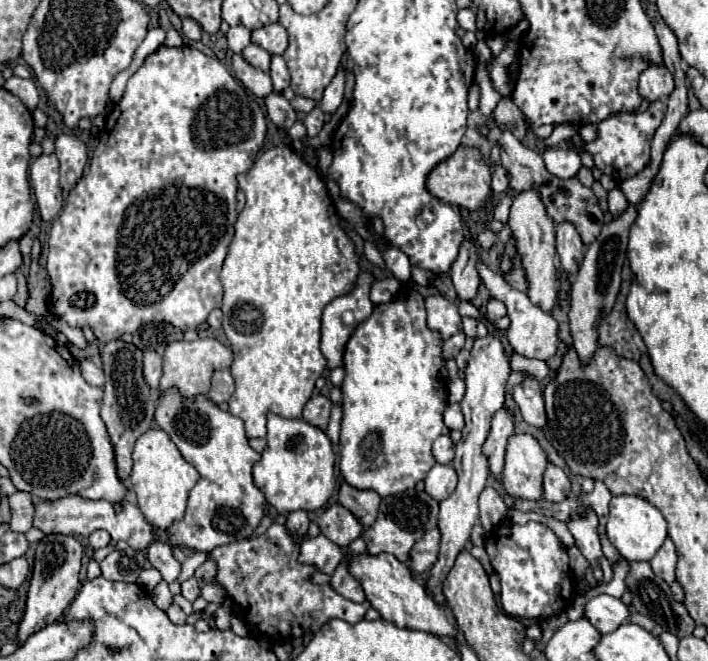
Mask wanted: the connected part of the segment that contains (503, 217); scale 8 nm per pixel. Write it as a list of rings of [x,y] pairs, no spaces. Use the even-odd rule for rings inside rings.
[[[503,197],[499,203],[497,203],[497,207],[495,207],[495,211],[493,211],[493,217],[497,219],[497,221],[501,221],[501,223],[505,223],[507,219],[509,219],[509,209],[511,209],[511,197]]]

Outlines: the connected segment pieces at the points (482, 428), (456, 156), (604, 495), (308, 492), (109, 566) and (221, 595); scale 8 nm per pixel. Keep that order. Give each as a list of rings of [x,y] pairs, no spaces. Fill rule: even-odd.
[[[489,333],[483,339],[475,339],[473,349],[471,349],[471,359],[469,367],[465,369],[465,383],[467,383],[467,393],[461,401],[461,409],[465,415],[465,429],[463,429],[463,439],[455,445],[455,459],[453,459],[453,467],[459,475],[459,483],[455,487],[455,491],[441,501],[441,511],[439,511],[439,533],[441,533],[441,547],[439,547],[439,559],[435,561],[435,565],[429,571],[427,583],[425,587],[429,589],[429,593],[433,595],[435,603],[439,603],[441,607],[445,607],[445,595],[441,591],[441,585],[447,577],[447,573],[451,571],[455,557],[465,549],[465,545],[469,543],[471,537],[471,529],[473,525],[477,525],[479,521],[479,509],[477,509],[477,497],[483,491],[483,487],[487,485],[489,479],[489,463],[487,457],[483,455],[483,443],[489,435],[489,423],[495,411],[499,411],[505,403],[505,383],[509,379],[511,367],[509,367],[509,359],[503,351],[501,339],[493,333]]]
[[[459,147],[447,161],[439,163],[431,171],[427,179],[427,189],[431,191],[431,195],[435,195],[441,201],[465,207],[469,211],[477,211],[491,201],[491,169],[477,147],[465,147],[465,149]]]
[[[595,481],[595,489],[593,489],[591,493],[581,493],[581,495],[577,497],[577,501],[591,505],[591,507],[595,509],[595,513],[597,513],[601,519],[605,519],[607,513],[609,513],[611,493],[609,493],[609,489],[607,489],[601,481]]]
[[[269,415],[267,447],[261,453],[261,459],[253,465],[253,481],[277,513],[287,515],[297,509],[315,511],[325,507],[335,489],[335,455],[329,437],[303,419]]]
[[[125,547],[123,551],[115,549],[101,561],[101,575],[107,581],[135,583],[139,573],[145,569],[145,563],[147,563],[145,551],[135,551],[131,547]]]
[[[209,581],[201,589],[201,596],[208,603],[221,604],[226,597],[226,592],[220,585]]]

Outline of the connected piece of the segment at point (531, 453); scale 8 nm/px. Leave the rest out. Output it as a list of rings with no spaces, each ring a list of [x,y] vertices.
[[[511,435],[505,455],[503,485],[513,497],[541,499],[547,455],[531,435]]]

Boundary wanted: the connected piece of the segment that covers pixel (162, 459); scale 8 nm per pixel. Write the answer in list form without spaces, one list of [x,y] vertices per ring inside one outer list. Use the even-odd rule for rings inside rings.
[[[157,427],[145,431],[135,445],[133,451],[133,471],[131,471],[131,489],[137,495],[137,503],[145,519],[155,529],[167,529],[175,521],[183,519],[187,509],[189,491],[199,481],[197,469],[183,459],[171,437]]]

